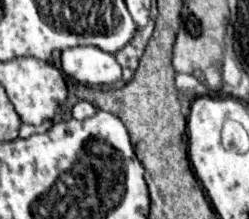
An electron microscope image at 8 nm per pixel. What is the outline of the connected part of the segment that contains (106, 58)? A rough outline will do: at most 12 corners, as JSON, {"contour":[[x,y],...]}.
{"contour":[[96,46],[62,52],[62,70],[80,84],[120,80],[116,58]]}

